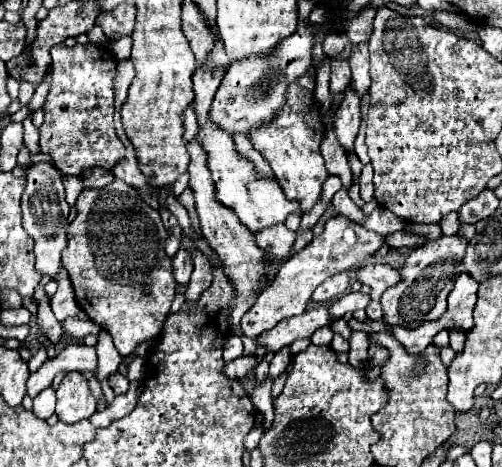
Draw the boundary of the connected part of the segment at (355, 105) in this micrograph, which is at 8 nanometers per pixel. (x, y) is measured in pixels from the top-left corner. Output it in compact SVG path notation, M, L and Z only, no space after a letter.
M347 87L345 101L343 101L341 109L337 109L337 113L335 113L335 135L347 153L355 153L353 143L359 133L359 125L361 125L359 97L355 95L355 91L351 87Z

